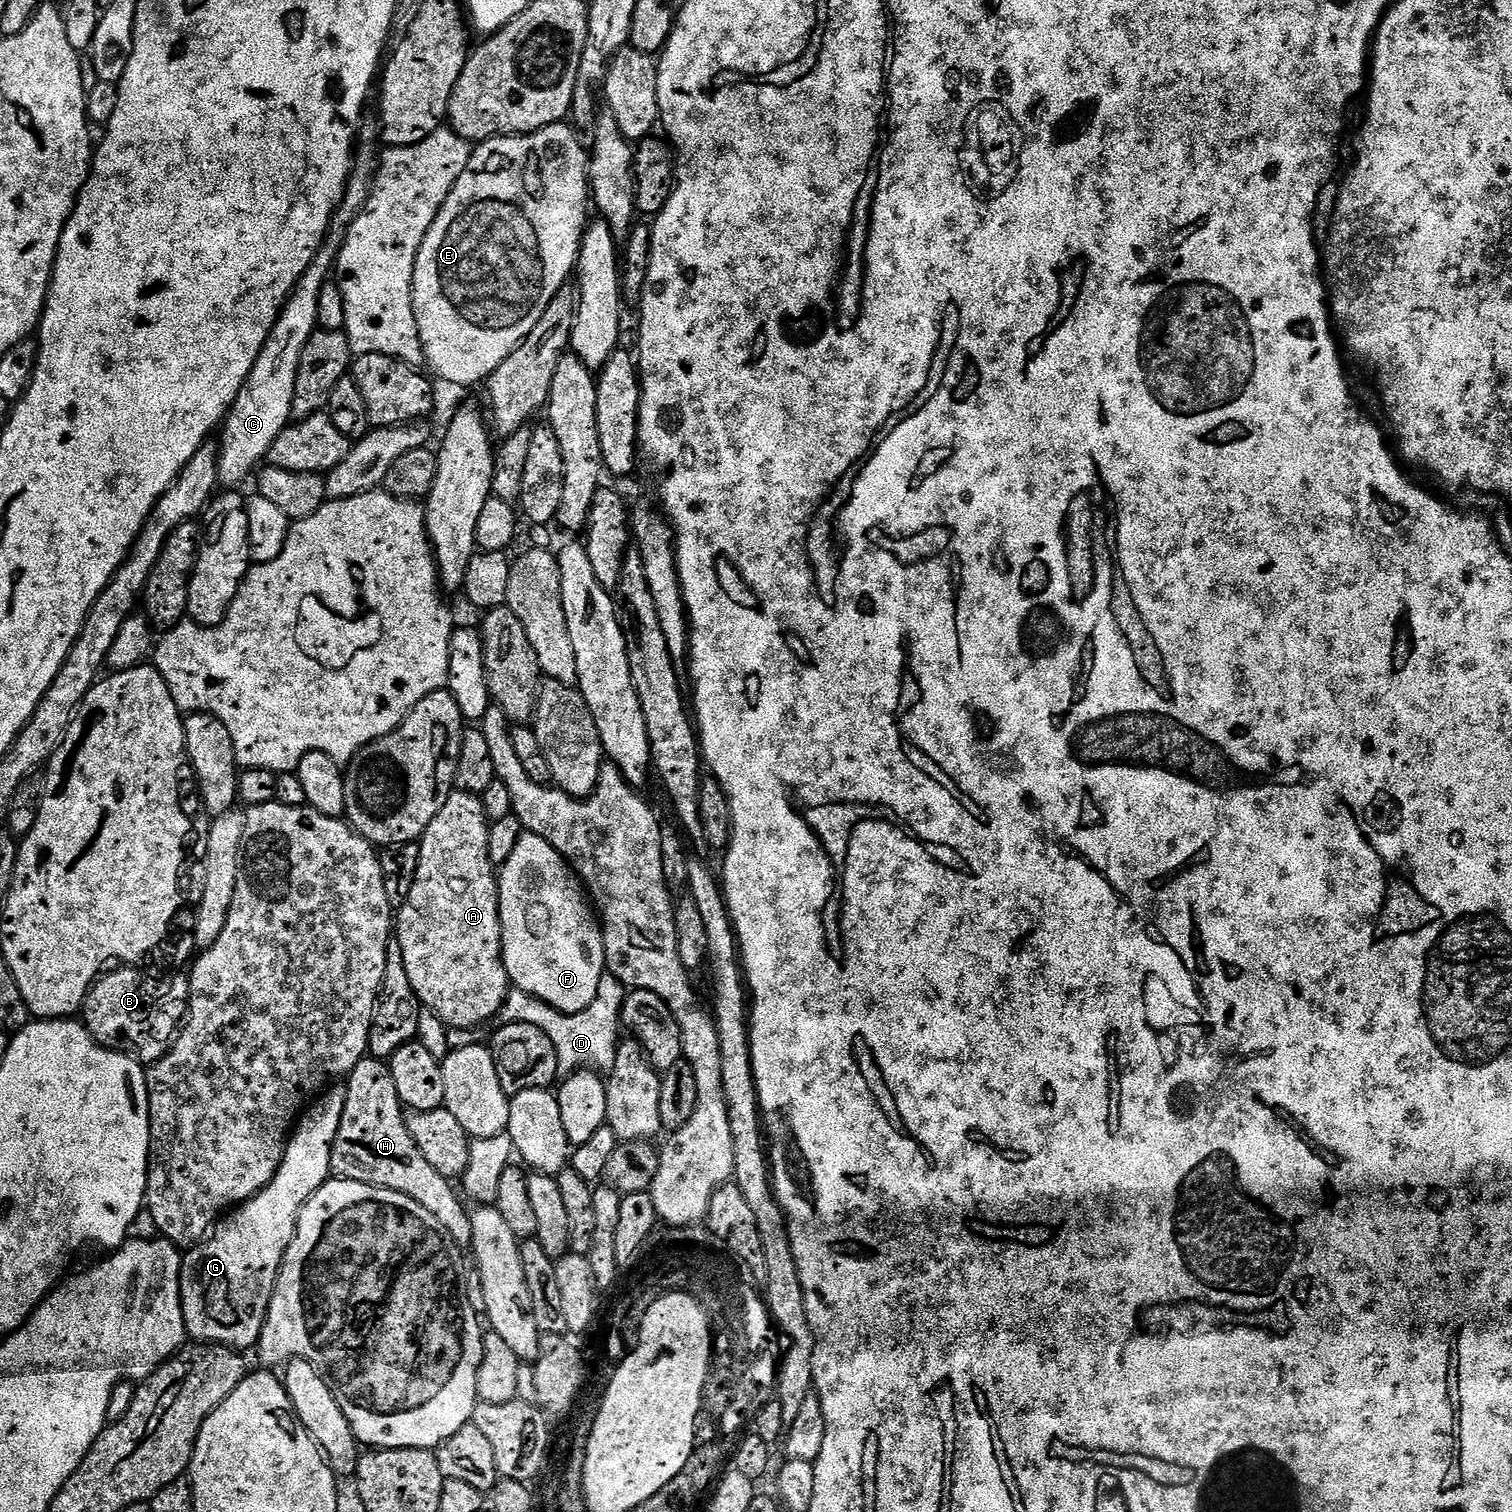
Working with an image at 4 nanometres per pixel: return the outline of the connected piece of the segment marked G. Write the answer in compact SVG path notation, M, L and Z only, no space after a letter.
M332 1086L319 1093L305 1107L288 1141L282 1166L257 1196L231 1209L199 1244L183 1253L180 1265L180 1301L184 1311L184 1330L193 1341L218 1344L233 1350L245 1350L257 1343L268 1307L280 1277L286 1250L296 1233L302 1210L312 1195L332 1176L332 1147L338 1138L342 1110L346 1106L346 1087Z

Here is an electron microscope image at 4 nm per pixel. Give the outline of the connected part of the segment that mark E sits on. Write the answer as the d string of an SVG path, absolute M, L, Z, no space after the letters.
M571 123L551 124L542 130L526 136L496 136L492 140L477 143L472 149L472 157L462 170L454 190L440 207L440 213L434 218L422 246L418 250L418 258L414 266L412 279L412 305L414 318L418 322L418 334L424 347L424 358L427 367L432 367L448 384L476 384L487 381L498 366L506 358L510 358L513 350L528 337L530 330L538 326L538 318L546 314L546 306L560 293L561 288L569 283L568 275L573 275L576 261L580 254L580 239L590 223L590 185L588 183L589 153L580 145L577 129Z

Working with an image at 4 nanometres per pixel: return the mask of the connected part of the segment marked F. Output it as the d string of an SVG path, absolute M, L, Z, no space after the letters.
M523 831L518 838L516 847L510 853L510 858L506 860L498 872L498 883L500 885L500 929L502 930L502 958L506 966L512 988L521 988L526 994L536 996L542 1002L554 1006L560 1012L581 1012L594 1002L594 994L598 994L598 982L606 975L606 965L604 963L604 929L598 919L598 912L590 903L590 897L580 879L572 870L571 864L565 860L546 838L538 838L538 834Z

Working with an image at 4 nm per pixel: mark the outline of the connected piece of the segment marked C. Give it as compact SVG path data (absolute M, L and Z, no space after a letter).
M364 126L359 129L358 140L352 175L348 177L348 185L340 208L336 211L332 227L328 230L328 239L308 267L308 275L296 283L296 289L285 300L280 316L270 330L270 338L266 338L266 346L262 346L258 362L254 362L254 370L250 370L250 378L246 378L222 425L224 445L221 443L218 448L220 462L218 474L219 483L225 489L232 490L240 486L236 484L242 483L252 471L253 475L265 463L270 446L274 446L274 438L278 438L278 434L282 434L282 430L288 427L292 420L298 362L302 358L302 350L306 350L306 342L310 342L313 332L318 328L316 319L320 316L320 291L324 288L324 279L327 278L328 272L330 276L333 271L336 256L340 252L340 247L344 245L344 233L362 210L372 189L372 177L378 163L378 148L372 143L377 143L378 136L373 129L371 132Z

